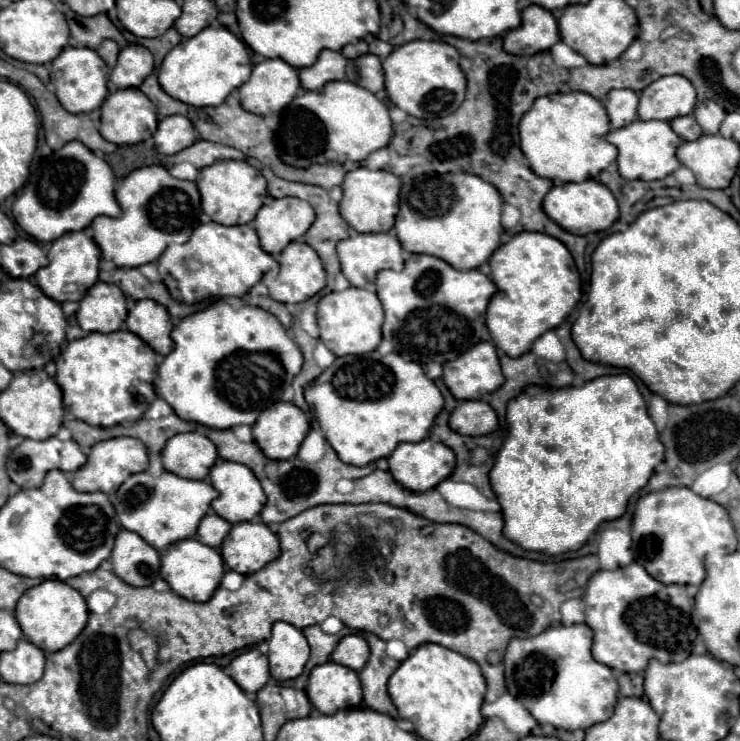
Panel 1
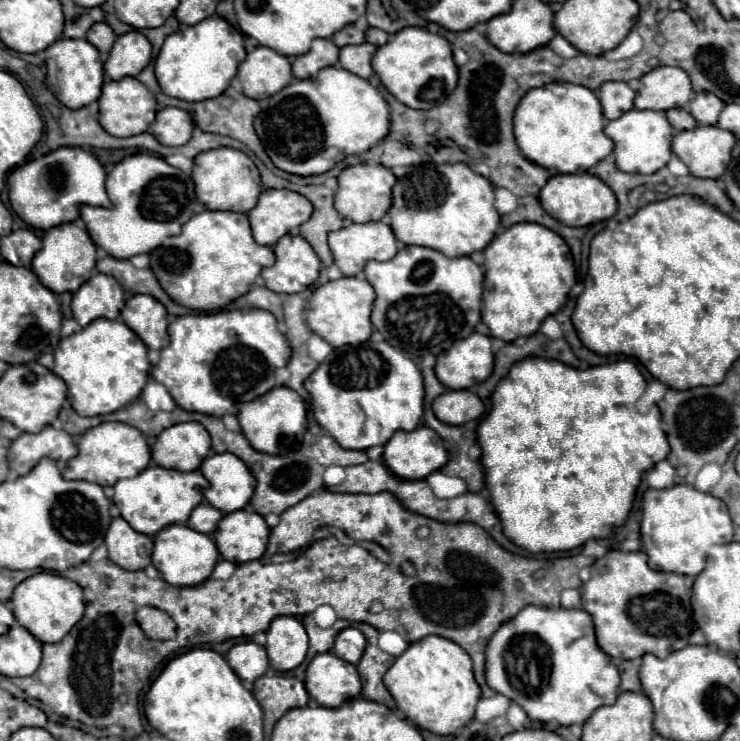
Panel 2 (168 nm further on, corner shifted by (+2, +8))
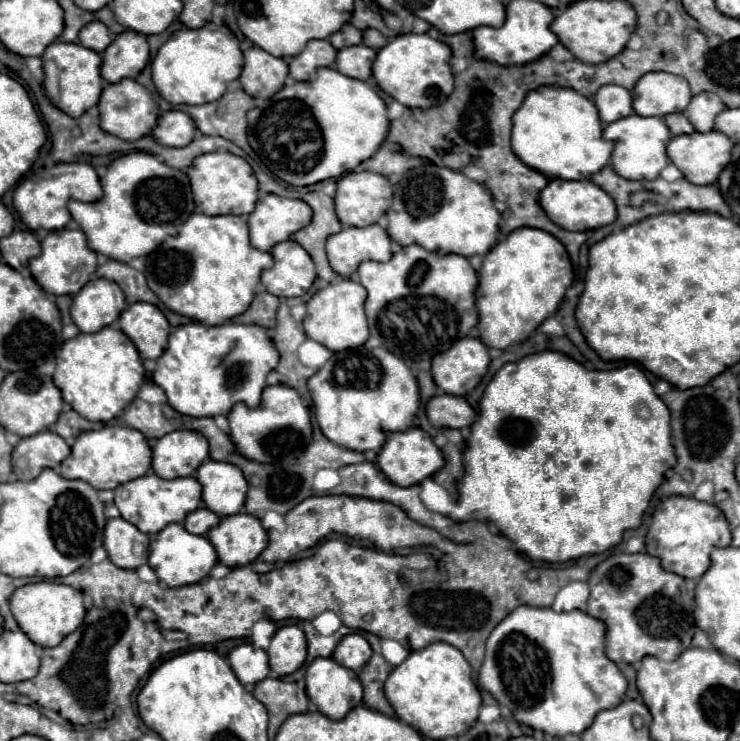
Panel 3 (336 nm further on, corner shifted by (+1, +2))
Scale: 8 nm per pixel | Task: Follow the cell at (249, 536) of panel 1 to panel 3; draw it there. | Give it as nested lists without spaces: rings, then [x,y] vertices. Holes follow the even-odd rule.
[[[247,513],[223,517],[219,527],[207,533],[217,557],[227,567],[241,567],[253,563],[267,547],[267,531],[261,521]]]

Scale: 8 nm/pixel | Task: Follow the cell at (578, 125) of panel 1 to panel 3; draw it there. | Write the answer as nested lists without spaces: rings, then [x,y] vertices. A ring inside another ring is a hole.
[[[539,87],[527,93],[523,105],[513,115],[511,147],[525,165],[557,179],[589,179],[609,163],[613,151],[613,143],[603,139],[593,101],[565,87]]]

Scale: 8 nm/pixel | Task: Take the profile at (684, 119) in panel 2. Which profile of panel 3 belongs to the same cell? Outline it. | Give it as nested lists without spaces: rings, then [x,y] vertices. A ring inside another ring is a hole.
[[[679,113],[679,115],[667,115],[667,117],[665,117],[665,123],[667,123],[667,127],[671,129],[671,133],[673,133],[673,135],[695,133],[693,125],[689,123],[689,119],[687,119],[683,113]]]

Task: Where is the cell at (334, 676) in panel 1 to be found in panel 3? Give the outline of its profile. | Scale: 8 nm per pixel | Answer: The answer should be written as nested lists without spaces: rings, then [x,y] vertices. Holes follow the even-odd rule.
[[[315,659],[307,667],[305,683],[307,697],[331,719],[343,719],[351,707],[357,707],[363,699],[363,687],[357,673],[333,659]]]

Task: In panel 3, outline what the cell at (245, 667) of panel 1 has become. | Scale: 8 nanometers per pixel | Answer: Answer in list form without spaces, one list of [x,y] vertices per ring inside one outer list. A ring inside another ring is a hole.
[[[243,643],[229,653],[229,665],[243,685],[255,685],[269,675],[267,653],[249,643]]]

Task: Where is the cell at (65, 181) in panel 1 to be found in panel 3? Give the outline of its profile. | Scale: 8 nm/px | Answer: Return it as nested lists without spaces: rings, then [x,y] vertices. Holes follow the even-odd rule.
[[[57,163],[49,169],[43,169],[41,173],[31,173],[15,187],[13,193],[13,207],[17,213],[21,213],[21,221],[31,229],[47,229],[57,231],[63,229],[71,213],[67,211],[67,203],[73,199],[79,199],[83,203],[95,203],[103,197],[103,187],[99,181],[97,171],[89,163]]]

